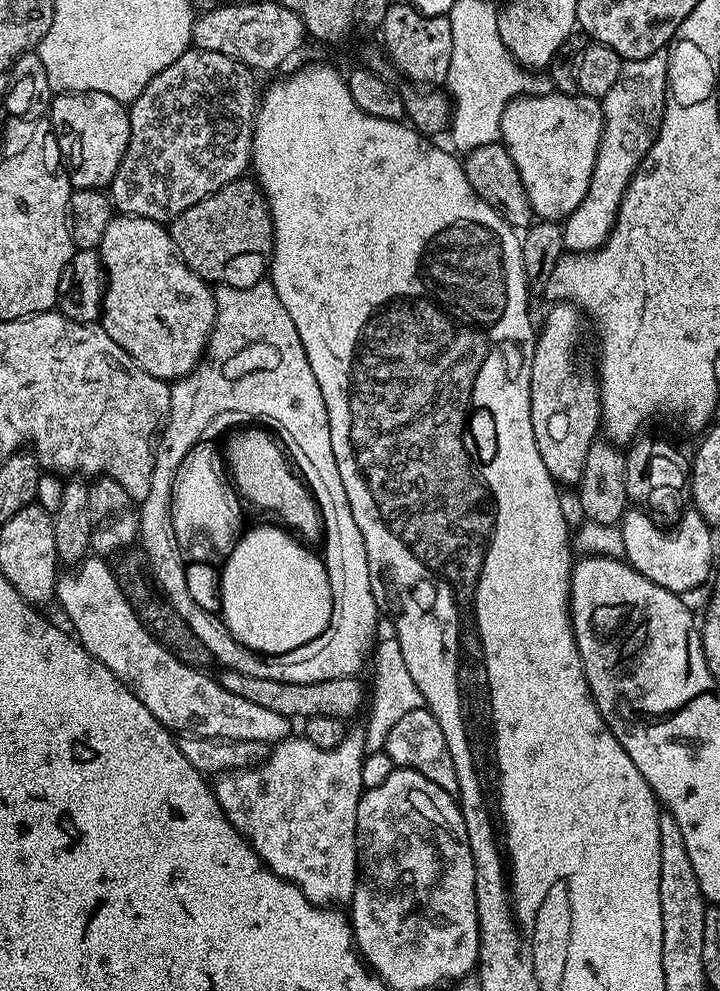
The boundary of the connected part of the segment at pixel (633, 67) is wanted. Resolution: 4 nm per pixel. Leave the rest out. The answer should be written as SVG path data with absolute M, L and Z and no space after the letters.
M655 52L646 58L625 60L622 71L614 86L606 90L602 98L604 110L604 129L598 146L598 154L594 158L594 170L590 174L590 186L586 190L586 198L578 202L578 206L562 222L564 231L564 247L569 252L592 252L600 248L611 234L618 214L618 206L626 194L626 186L632 181L632 176L638 166L646 158L650 146L660 133L660 123L664 117L666 94L668 93L668 52Z

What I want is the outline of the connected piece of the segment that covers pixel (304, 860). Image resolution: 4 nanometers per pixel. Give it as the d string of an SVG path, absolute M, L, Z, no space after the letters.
M360 730L349 731L344 740L330 750L322 750L303 738L289 738L279 741L258 767L215 777L216 797L236 833L259 854L261 864L265 864L275 876L298 886L311 904L344 906L351 901L356 889L356 815L360 796L365 790L362 782L364 757L364 734Z

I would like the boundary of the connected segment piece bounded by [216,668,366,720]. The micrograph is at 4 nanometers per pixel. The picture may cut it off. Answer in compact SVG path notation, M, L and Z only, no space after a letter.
M224 668L217 673L216 679L224 690L235 694L240 698L249 699L256 706L263 706L266 710L273 710L276 714L282 714L289 720L305 720L310 717L338 717L343 720L350 719L366 700L366 688L358 682L357 677L326 679L316 683L290 683L277 682L271 677L256 678L254 675L242 675L236 670Z

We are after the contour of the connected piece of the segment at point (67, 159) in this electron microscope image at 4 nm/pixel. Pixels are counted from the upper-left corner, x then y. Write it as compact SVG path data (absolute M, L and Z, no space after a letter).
M83 90L61 92L50 105L50 123L73 189L107 189L128 149L128 108L119 100L110 98L110 94Z

